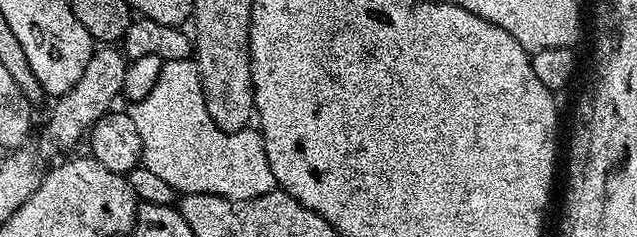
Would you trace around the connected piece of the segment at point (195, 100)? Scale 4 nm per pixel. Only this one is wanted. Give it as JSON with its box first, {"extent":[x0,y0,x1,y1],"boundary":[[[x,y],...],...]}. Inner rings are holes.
{"extent":[129,60,276,201],"boundary":[[[194,60],[164,61],[161,76],[157,78],[153,91],[149,91],[145,99],[134,102],[129,112],[133,124],[137,126],[137,132],[141,135],[142,168],[153,171],[153,175],[165,179],[165,183],[172,185],[180,194],[212,193],[230,201],[248,201],[270,193],[276,188],[275,176],[265,155],[262,133],[252,132],[250,128],[245,128],[239,133],[226,133],[217,127],[217,123],[213,123],[205,107],[201,75]]]}

